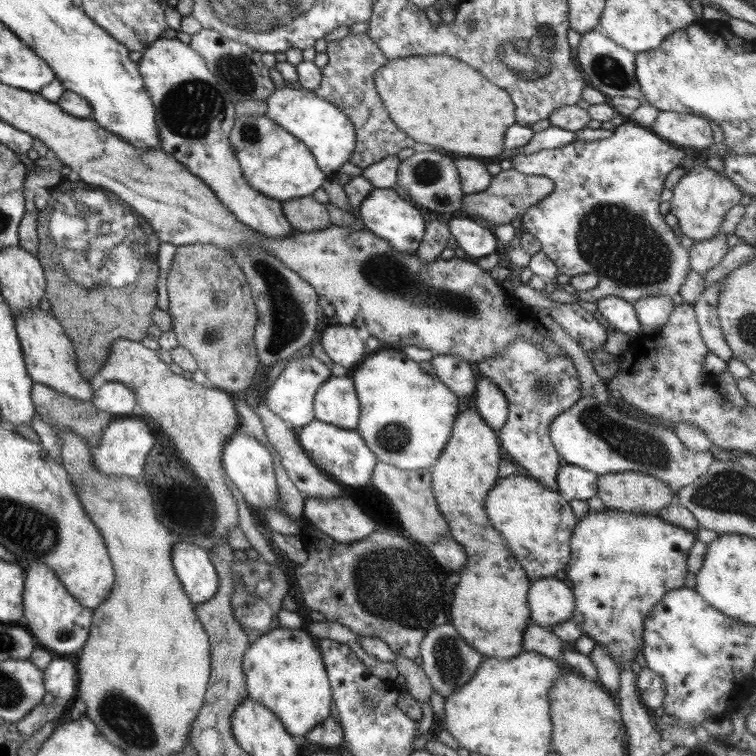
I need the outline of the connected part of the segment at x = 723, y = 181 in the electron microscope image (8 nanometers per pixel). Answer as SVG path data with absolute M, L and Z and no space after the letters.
M695 164L683 172L672 189L670 213L678 220L679 230L694 241L709 240L719 232L719 226L729 208L745 201L743 193L721 172Z

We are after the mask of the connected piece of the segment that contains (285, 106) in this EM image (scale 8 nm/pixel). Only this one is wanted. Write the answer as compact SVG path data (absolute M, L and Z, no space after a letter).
M286 87L274 89L264 101L266 104L264 115L291 136L298 138L311 152L319 170L322 170L325 176L337 173L339 166L349 160L349 154L355 150L352 124L330 102L319 98L312 91L291 90Z

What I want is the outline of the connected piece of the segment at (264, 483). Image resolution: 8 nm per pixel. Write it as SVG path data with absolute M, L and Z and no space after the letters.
M238 431L233 433L223 447L221 462L225 474L241 493L248 507L253 506L261 510L280 502L273 476L271 454L252 436L247 437Z

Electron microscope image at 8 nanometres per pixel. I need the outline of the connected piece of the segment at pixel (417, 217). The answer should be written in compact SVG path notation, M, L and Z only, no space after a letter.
M374 188L367 198L360 202L354 213L361 218L365 229L388 242L393 249L399 252L413 253L421 244L426 224L421 217L419 207L401 199L393 188Z

